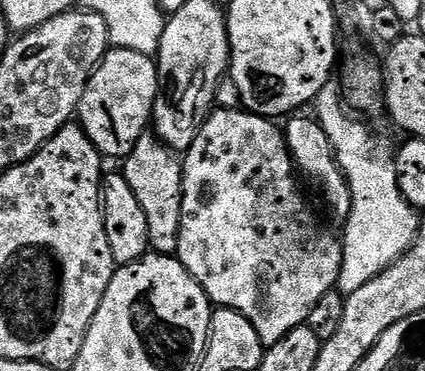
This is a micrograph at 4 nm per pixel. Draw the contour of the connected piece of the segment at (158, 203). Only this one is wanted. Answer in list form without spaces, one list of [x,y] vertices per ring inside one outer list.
[[[147,131],[139,139],[139,143],[135,143],[133,150],[123,158],[123,165],[127,187],[131,187],[135,199],[139,199],[139,207],[143,207],[143,215],[147,215],[150,250],[166,255],[176,254],[181,230],[182,162],[172,149],[166,147],[152,132]]]

